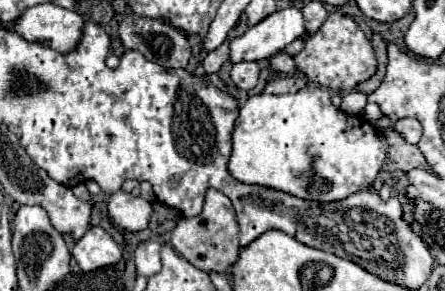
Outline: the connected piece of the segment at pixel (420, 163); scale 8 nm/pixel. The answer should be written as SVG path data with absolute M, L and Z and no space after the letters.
M385 115L375 121L375 127L381 129L381 133L385 135L387 143L389 143L389 159L391 159L391 163L393 163L399 171L405 171L405 173L411 171L411 169L415 169L415 167L425 167L425 169L429 169L427 163L425 163L425 159L423 159L423 155L421 155L421 151L417 149L417 145L407 143L407 141L403 139L403 135L399 135L399 133L395 131L393 125L395 125L395 123L393 123L389 117L385 117Z

